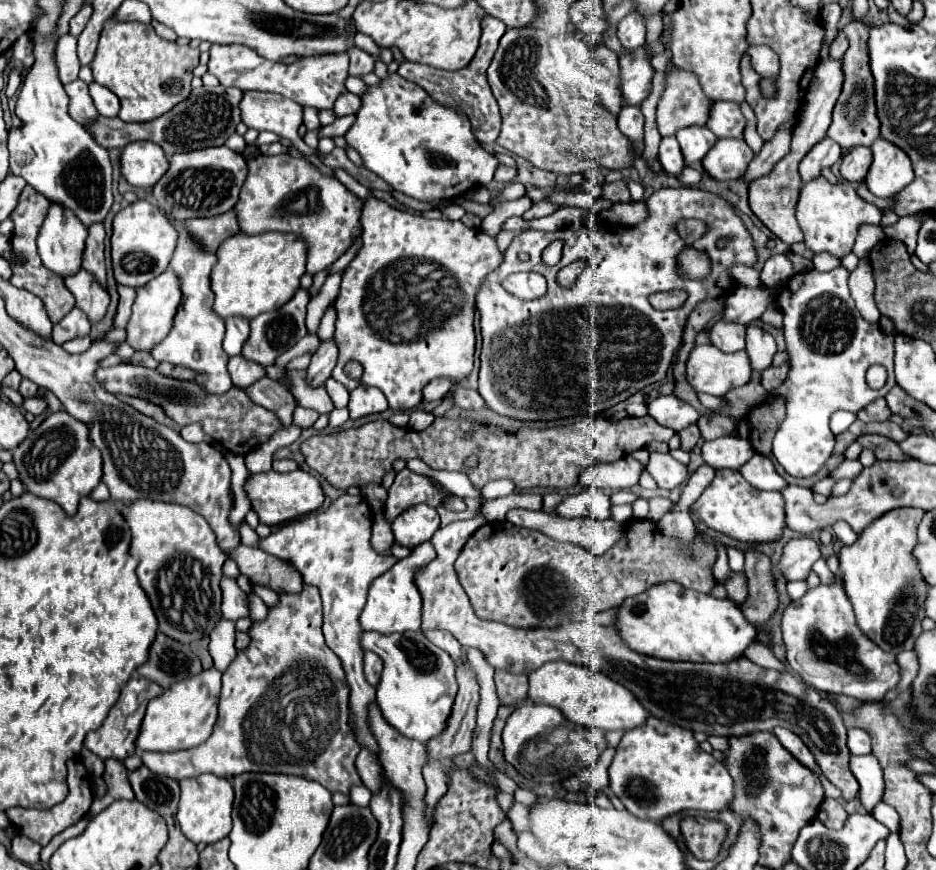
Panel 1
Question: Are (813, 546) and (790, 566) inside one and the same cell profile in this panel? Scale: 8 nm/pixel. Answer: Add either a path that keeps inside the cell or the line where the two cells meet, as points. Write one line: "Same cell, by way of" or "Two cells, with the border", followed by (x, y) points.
Same cell, by way of (797, 551)

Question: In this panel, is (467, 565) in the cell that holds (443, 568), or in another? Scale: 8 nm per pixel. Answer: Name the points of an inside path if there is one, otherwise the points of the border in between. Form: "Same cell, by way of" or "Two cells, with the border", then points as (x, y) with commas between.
Two cells, with the border (488, 522), (474, 535), (471, 535), (471, 538), (461, 549), (455, 564), (459, 581), (467, 592), (477, 617), (481, 618)

